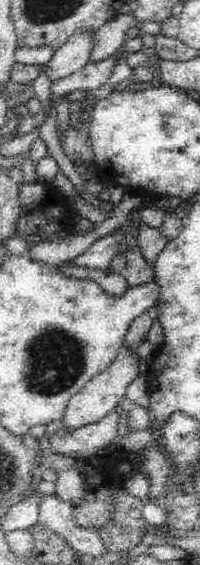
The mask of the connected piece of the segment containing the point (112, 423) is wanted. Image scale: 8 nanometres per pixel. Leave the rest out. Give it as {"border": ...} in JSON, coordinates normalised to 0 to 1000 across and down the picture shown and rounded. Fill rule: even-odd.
{"border":[[[570,727],[480,749],[355,761],[300,758],[240,773],[265,802],[375,812],[455,809],[495,793],[550,788],[580,777],[595,738],[600,733]]]}

